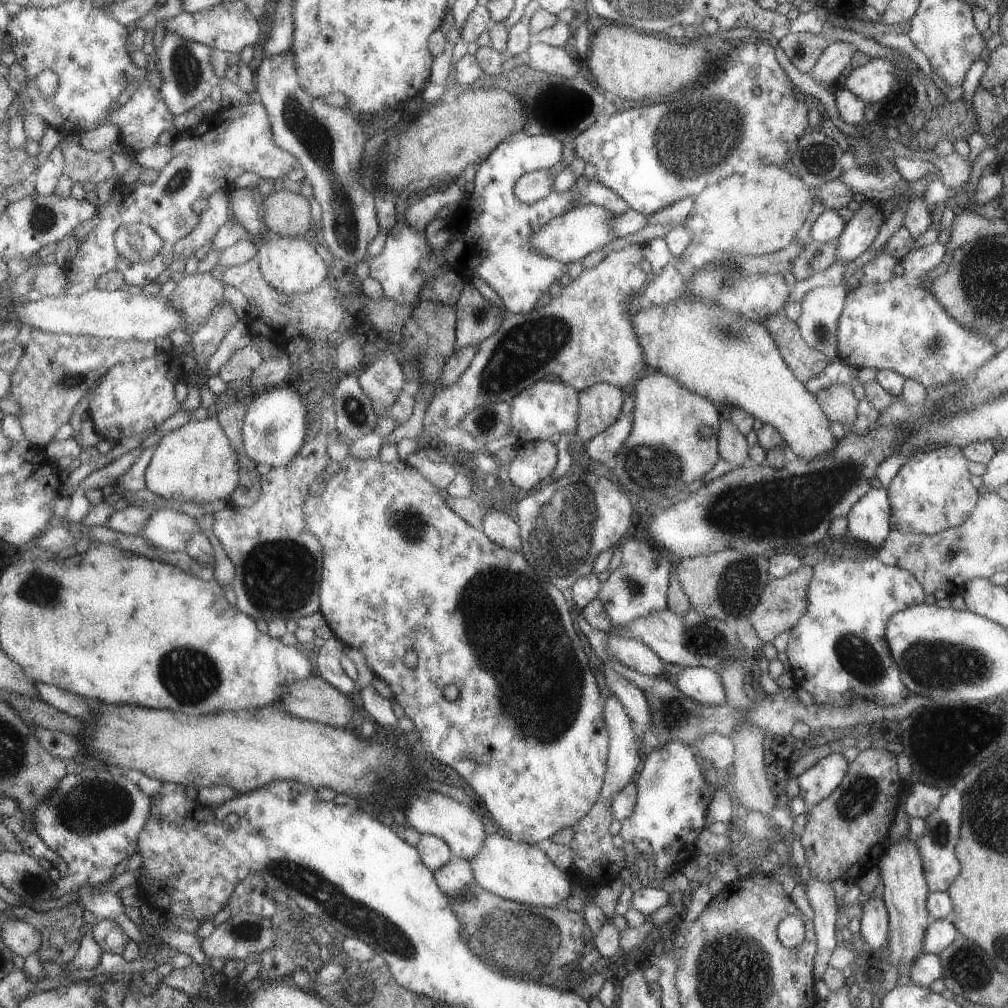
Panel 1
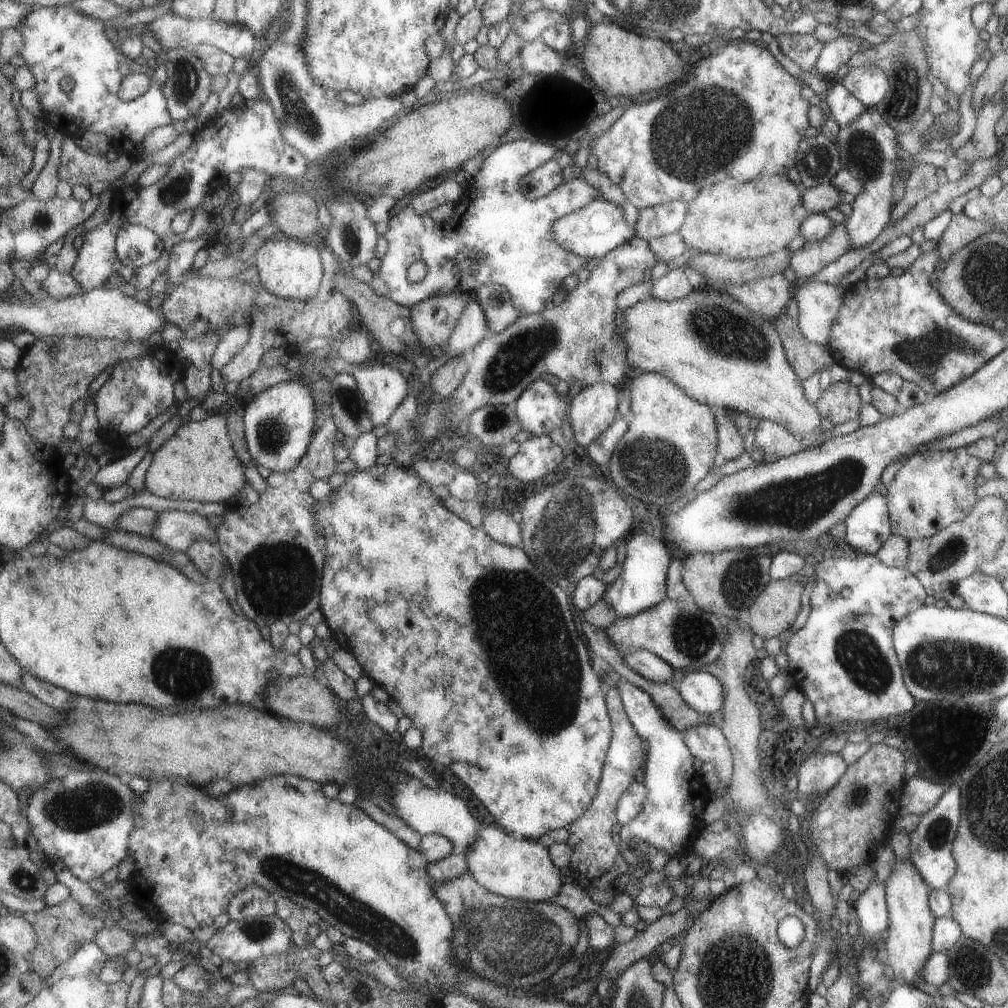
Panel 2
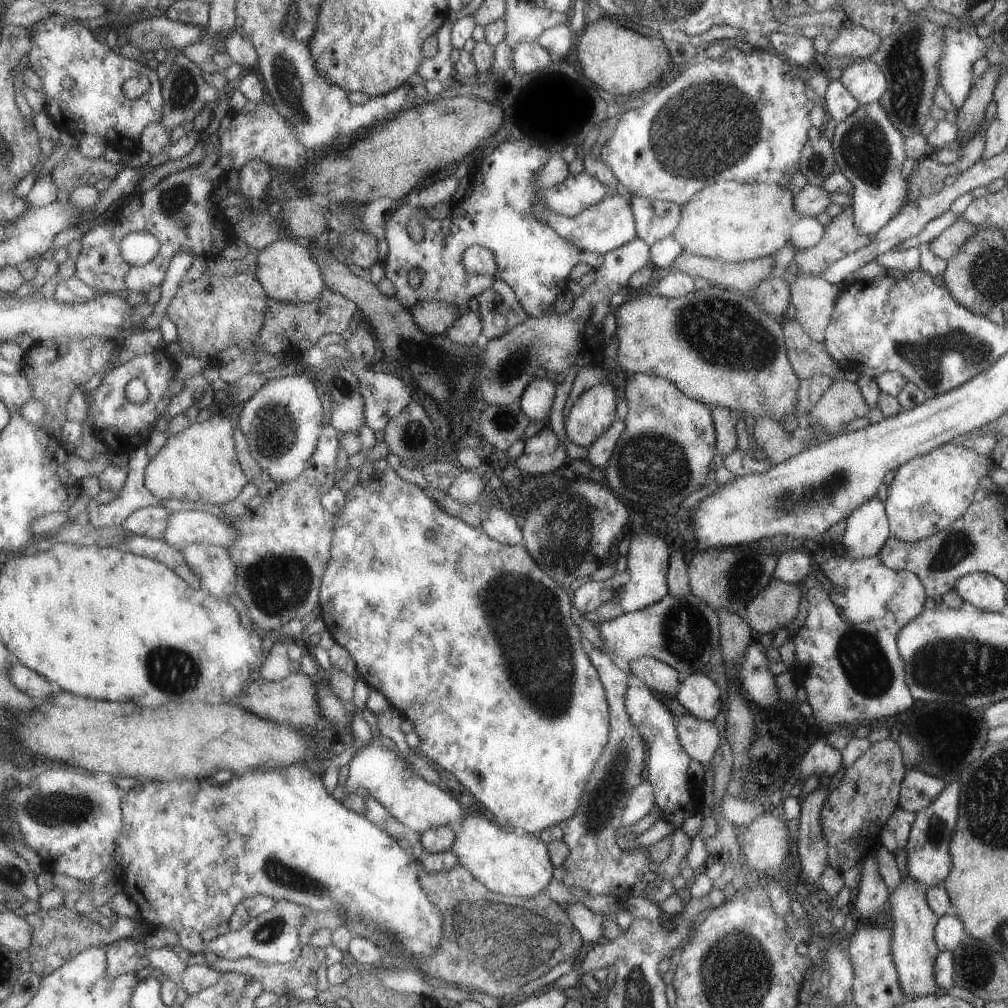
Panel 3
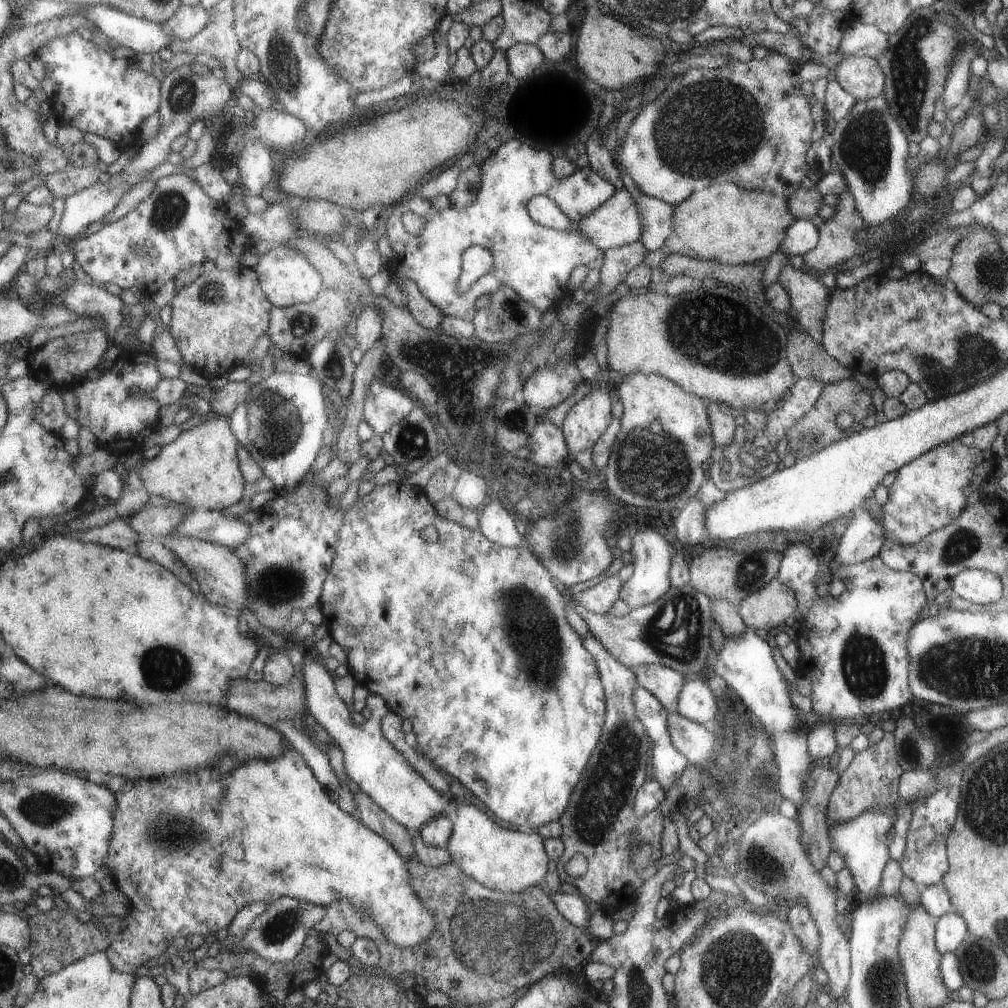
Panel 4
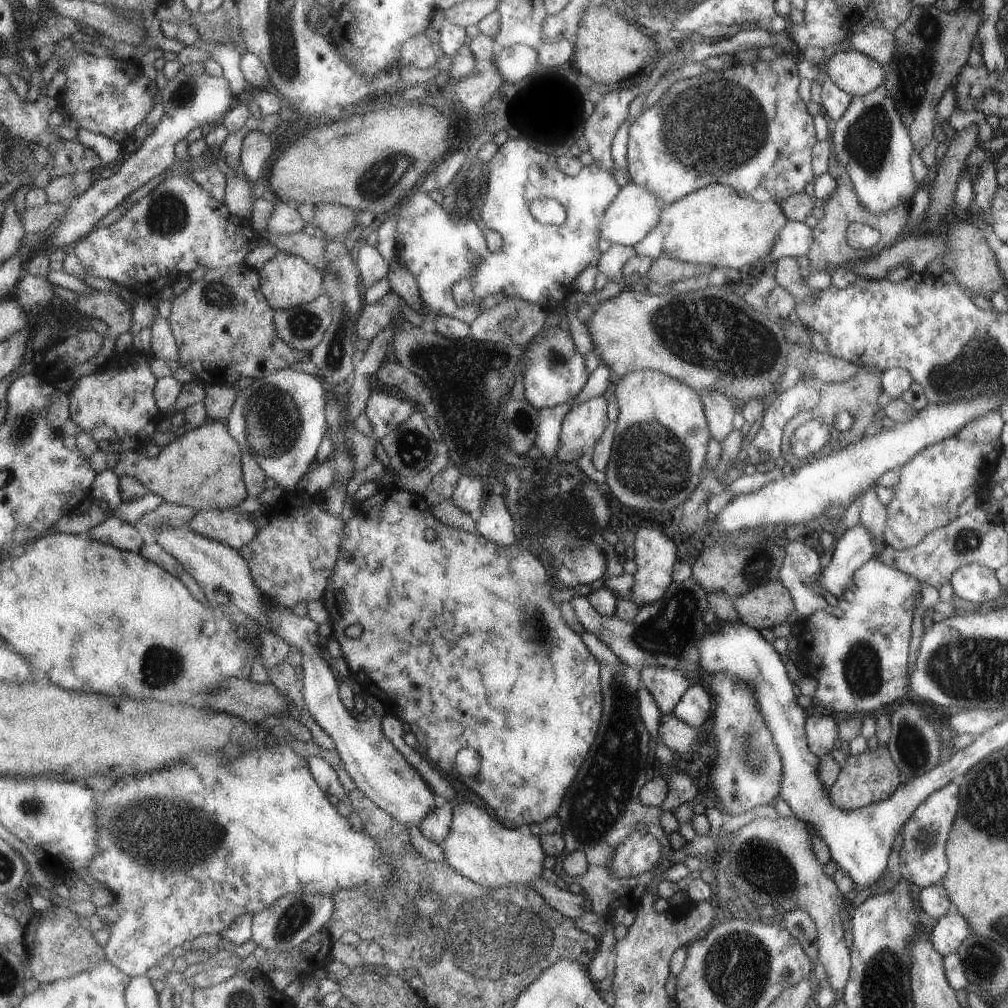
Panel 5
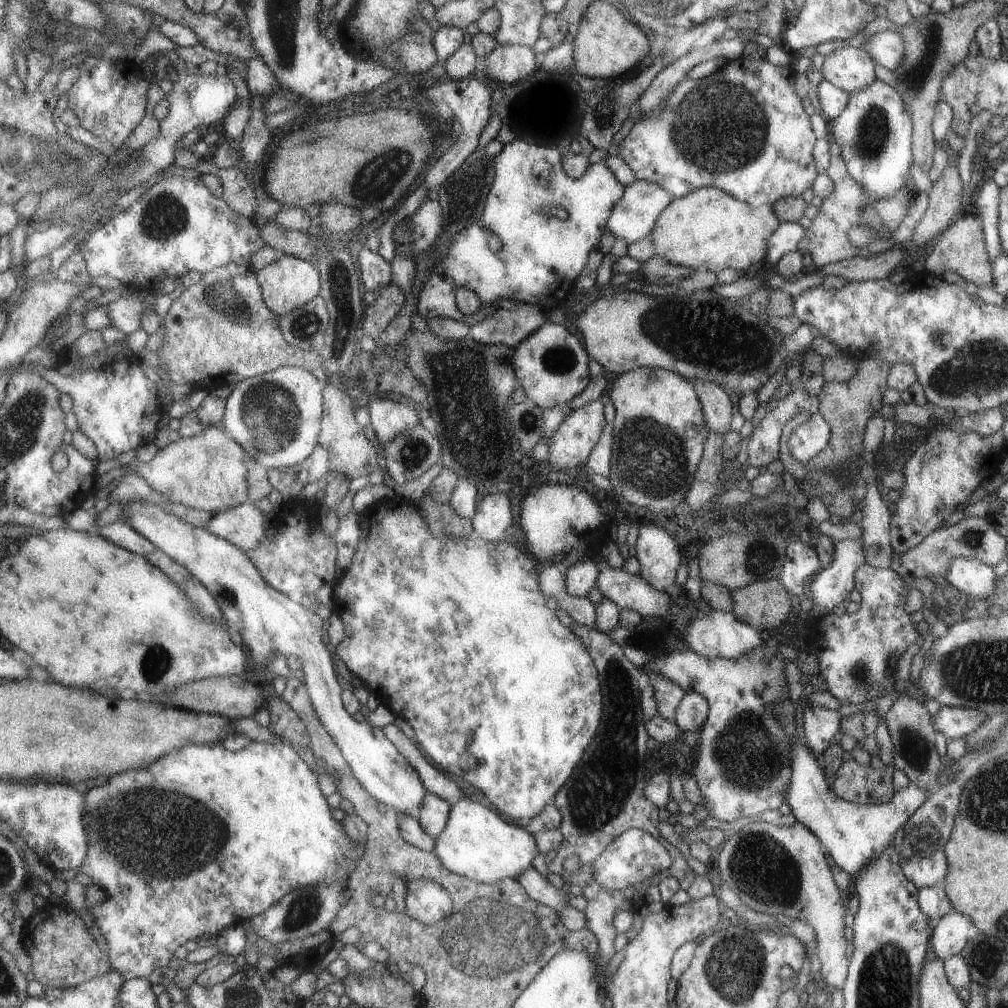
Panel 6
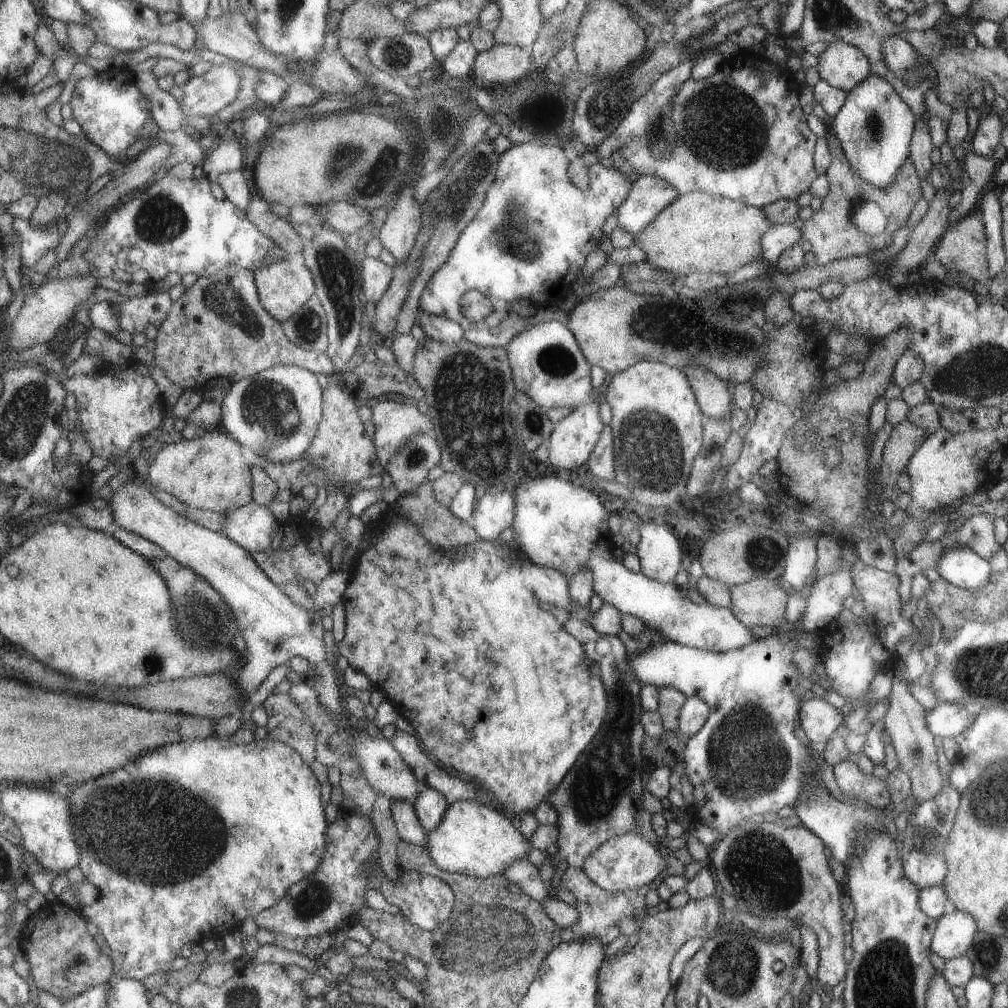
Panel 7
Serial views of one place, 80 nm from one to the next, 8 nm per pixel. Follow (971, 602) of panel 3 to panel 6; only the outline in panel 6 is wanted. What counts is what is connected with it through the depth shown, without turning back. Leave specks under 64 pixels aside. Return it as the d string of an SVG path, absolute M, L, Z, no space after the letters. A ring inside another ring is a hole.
M953 558L944 578L952 588L967 598L981 600L993 592L997 577L991 567L977 562L975 558Z

